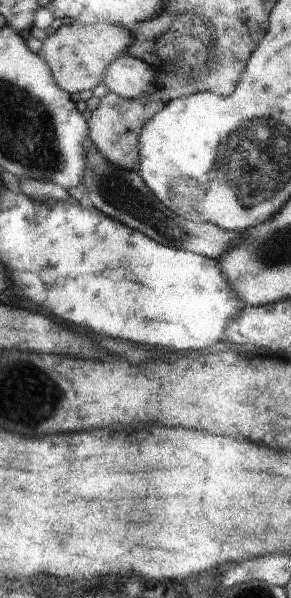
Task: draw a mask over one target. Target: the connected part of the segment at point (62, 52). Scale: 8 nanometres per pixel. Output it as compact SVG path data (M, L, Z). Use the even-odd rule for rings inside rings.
M75 22L70 25L59 25L54 34L43 40L38 55L49 65L49 70L59 88L69 94L80 93L101 84L109 64L127 54L128 48L133 43L134 34L120 24Z

